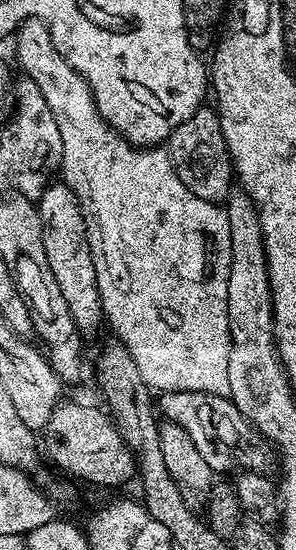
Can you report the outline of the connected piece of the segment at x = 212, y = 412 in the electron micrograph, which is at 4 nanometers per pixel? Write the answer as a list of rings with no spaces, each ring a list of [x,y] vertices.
[[[197,390],[168,391],[158,396],[157,407],[164,420],[179,423],[181,429],[185,429],[189,437],[193,437],[197,453],[201,453],[201,457],[209,461],[212,472],[227,471],[234,463],[236,468],[245,471],[266,472],[267,466],[273,463],[271,444],[226,394]]]

